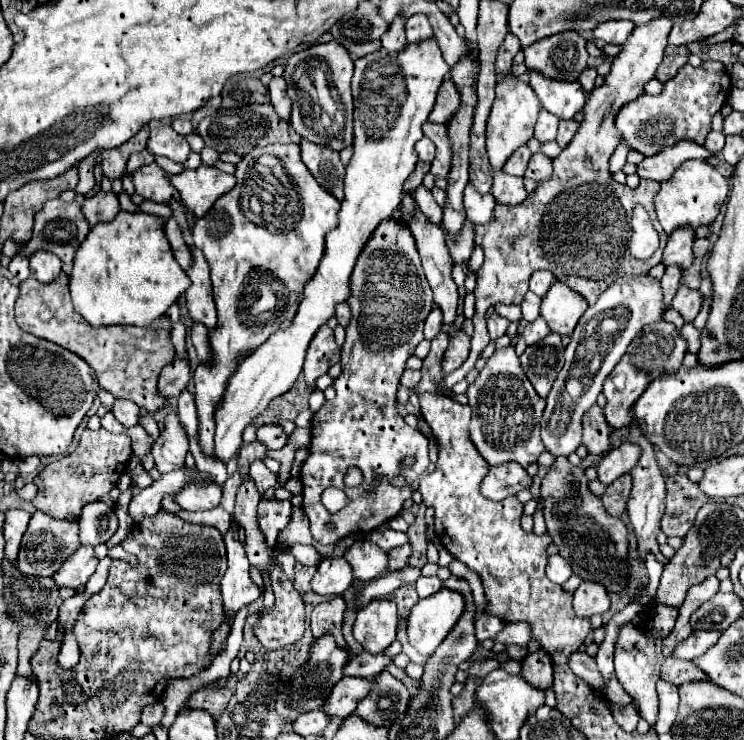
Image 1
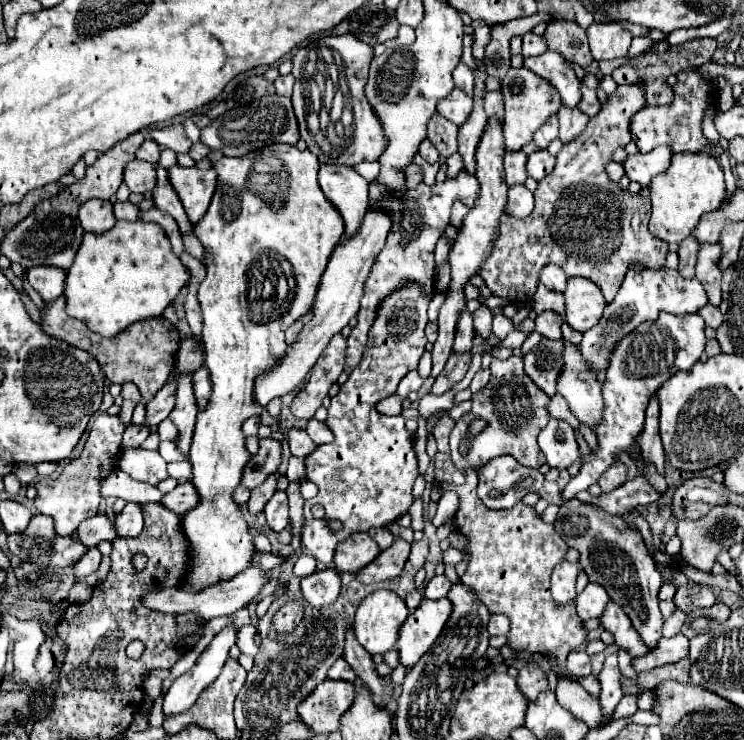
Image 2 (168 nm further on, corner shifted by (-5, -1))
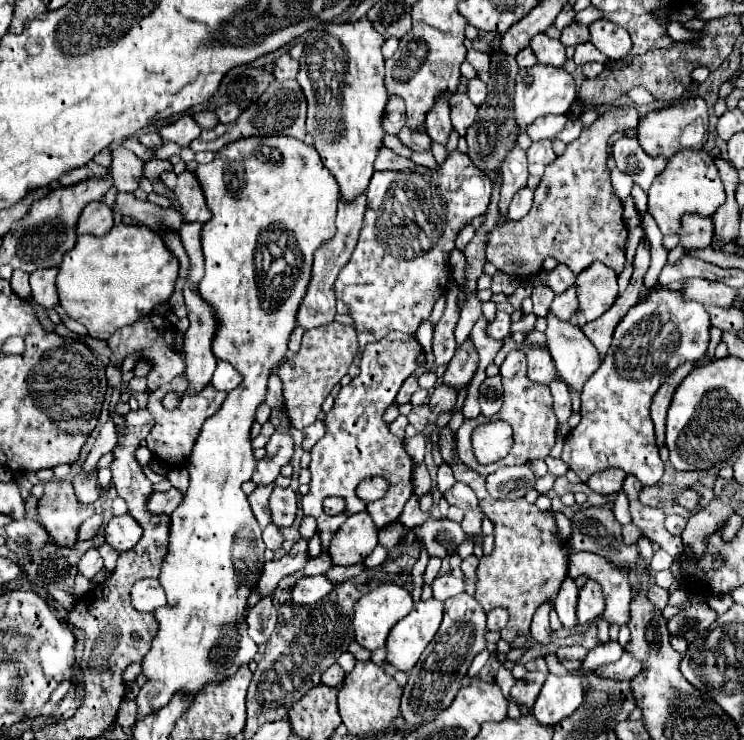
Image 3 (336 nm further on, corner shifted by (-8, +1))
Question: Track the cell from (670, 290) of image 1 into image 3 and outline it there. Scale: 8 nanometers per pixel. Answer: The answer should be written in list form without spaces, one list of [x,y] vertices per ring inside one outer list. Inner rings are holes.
[[[687,213],[681,217],[681,229],[677,235],[685,249],[705,249],[713,237],[713,219],[697,213]]]

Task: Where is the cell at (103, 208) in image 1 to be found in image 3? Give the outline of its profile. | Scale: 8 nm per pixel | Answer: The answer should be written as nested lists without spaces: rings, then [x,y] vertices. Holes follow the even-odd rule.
[[[89,203],[77,221],[77,235],[105,235],[113,227],[113,211],[103,203]]]

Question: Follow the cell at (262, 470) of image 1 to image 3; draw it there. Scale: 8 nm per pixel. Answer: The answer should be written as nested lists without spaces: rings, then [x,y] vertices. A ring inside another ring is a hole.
[[[273,483],[267,485],[267,487],[257,487],[257,489],[249,495],[249,505],[251,505],[253,515],[255,515],[255,519],[259,521],[261,527],[267,527],[267,525],[271,523],[267,505],[269,505],[269,495],[271,495],[271,489],[273,489],[273,487],[275,487]]]

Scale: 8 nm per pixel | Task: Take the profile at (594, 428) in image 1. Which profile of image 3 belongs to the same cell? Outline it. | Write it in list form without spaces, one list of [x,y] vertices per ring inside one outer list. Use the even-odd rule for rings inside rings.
[[[547,313],[547,347],[557,371],[569,387],[581,393],[591,373],[601,365],[595,345],[585,337],[581,327]]]

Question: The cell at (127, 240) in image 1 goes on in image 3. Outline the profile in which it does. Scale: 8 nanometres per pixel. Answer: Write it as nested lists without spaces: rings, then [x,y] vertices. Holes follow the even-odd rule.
[[[121,223],[103,237],[77,237],[75,247],[65,253],[59,265],[55,285],[65,313],[85,325],[91,337],[109,339],[117,329],[147,317],[171,297],[177,265],[175,255],[153,229]]]

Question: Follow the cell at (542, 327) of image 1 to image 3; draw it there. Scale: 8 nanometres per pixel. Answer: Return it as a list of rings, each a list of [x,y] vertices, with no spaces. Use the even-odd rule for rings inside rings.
[[[575,285],[569,287],[565,293],[557,295],[557,297],[553,299],[553,303],[551,303],[551,311],[553,311],[559,319],[563,319],[563,321],[571,319],[571,315],[573,315],[577,309],[579,309],[579,301],[577,301],[577,289],[575,289]]]

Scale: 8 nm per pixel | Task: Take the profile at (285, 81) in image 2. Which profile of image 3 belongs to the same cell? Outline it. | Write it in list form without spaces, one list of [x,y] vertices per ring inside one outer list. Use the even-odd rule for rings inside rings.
[[[281,55],[277,61],[275,61],[275,69],[273,69],[273,75],[277,81],[287,81],[287,79],[295,79],[299,71],[299,61],[293,59],[291,55]]]

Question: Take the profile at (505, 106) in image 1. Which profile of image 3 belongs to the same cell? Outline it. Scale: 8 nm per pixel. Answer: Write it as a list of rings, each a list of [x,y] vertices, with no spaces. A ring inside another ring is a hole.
[[[537,63],[529,69],[521,69],[519,75],[517,75],[517,83],[515,83],[515,119],[517,119],[519,127],[525,129],[537,117],[543,117],[543,115],[549,115],[549,113],[551,115],[567,113],[571,103],[575,101],[575,97],[577,97],[577,85],[575,85],[575,79],[569,71]]]

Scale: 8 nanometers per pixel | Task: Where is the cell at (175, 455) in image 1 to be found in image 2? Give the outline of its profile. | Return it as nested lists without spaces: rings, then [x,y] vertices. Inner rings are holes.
[[[190,375],[180,377],[180,391],[176,391],[176,405],[170,411],[168,419],[178,429],[176,447],[178,447],[178,451],[182,451],[184,457],[188,457],[188,451],[190,451],[196,413],[198,413],[198,407],[196,407],[196,399],[192,399],[192,379],[190,379]]]

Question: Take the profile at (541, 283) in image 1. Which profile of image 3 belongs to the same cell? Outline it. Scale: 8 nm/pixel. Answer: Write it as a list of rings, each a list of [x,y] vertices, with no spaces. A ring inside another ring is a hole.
[[[557,265],[555,269],[551,269],[547,275],[545,275],[545,279],[543,279],[543,283],[553,291],[553,293],[563,293],[567,287],[571,287],[571,285],[575,285],[575,273],[571,271],[571,269],[567,269],[567,265]]]

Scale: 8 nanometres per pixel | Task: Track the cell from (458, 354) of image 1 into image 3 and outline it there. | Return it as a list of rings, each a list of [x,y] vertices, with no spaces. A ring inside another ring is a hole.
[[[439,385],[439,387],[431,393],[431,397],[429,397],[429,409],[431,409],[433,413],[441,415],[441,413],[451,411],[451,409],[455,407],[455,401],[457,401],[455,391],[453,391],[453,389],[447,389],[447,385]]]

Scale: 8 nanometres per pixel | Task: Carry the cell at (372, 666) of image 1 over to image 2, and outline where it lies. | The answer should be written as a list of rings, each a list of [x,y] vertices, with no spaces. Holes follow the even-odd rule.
[[[340,657],[340,659],[336,659],[336,663],[330,667],[330,671],[328,671],[328,679],[344,679],[344,681],[356,681],[358,679],[358,675],[356,675],[356,671]]]

